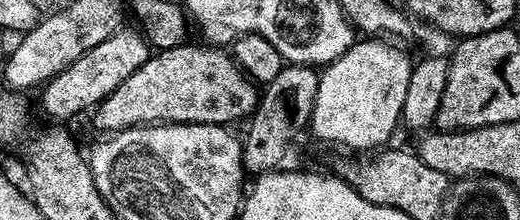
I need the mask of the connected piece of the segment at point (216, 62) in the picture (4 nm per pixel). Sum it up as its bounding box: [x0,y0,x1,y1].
[92,42,259,134]

